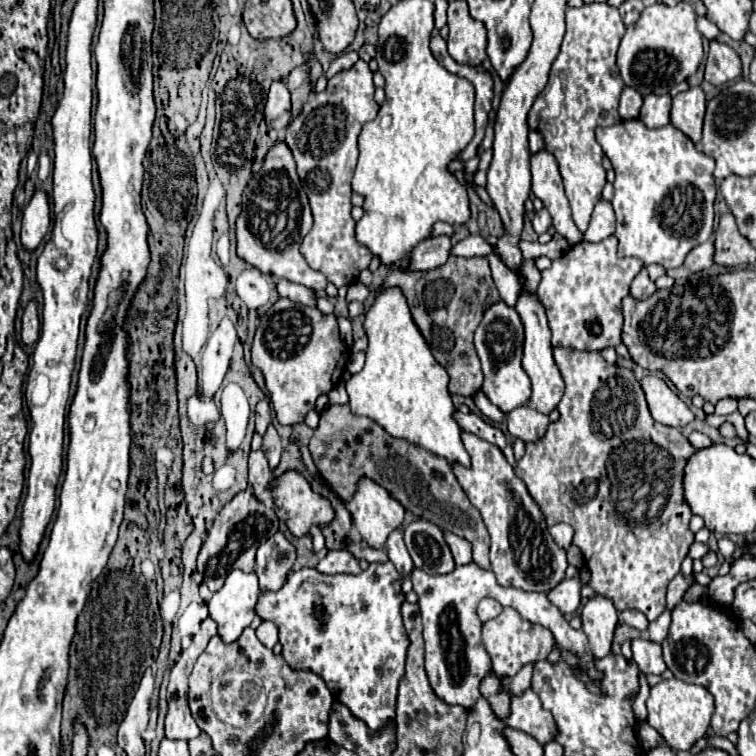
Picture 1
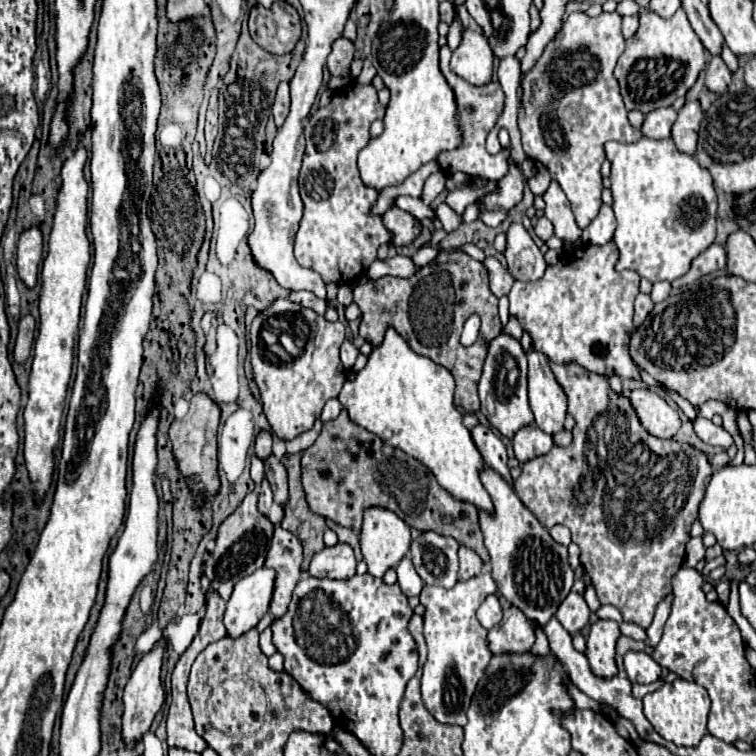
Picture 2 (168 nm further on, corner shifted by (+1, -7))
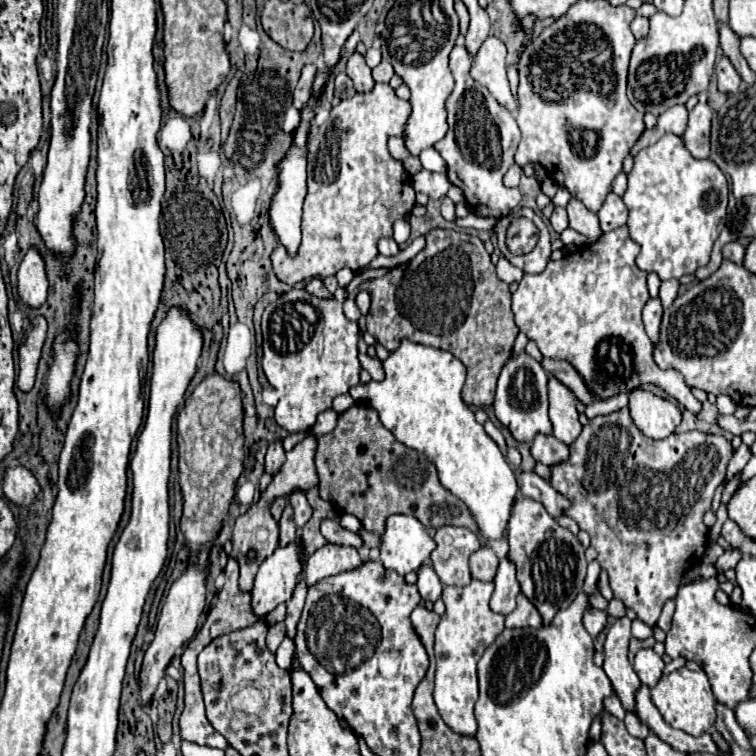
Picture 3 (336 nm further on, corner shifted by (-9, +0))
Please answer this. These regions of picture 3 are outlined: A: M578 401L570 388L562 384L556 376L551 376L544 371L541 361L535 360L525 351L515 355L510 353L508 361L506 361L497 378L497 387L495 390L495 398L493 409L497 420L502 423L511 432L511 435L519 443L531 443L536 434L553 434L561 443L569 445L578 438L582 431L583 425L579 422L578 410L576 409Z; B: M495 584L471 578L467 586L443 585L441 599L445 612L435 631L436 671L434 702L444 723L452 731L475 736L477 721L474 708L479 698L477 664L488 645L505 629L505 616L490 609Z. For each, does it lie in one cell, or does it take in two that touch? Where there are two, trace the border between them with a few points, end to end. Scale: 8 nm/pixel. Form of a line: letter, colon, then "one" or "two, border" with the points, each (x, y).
A: two, border (549, 375), (546, 382), (546, 390), (551, 433)
B: one

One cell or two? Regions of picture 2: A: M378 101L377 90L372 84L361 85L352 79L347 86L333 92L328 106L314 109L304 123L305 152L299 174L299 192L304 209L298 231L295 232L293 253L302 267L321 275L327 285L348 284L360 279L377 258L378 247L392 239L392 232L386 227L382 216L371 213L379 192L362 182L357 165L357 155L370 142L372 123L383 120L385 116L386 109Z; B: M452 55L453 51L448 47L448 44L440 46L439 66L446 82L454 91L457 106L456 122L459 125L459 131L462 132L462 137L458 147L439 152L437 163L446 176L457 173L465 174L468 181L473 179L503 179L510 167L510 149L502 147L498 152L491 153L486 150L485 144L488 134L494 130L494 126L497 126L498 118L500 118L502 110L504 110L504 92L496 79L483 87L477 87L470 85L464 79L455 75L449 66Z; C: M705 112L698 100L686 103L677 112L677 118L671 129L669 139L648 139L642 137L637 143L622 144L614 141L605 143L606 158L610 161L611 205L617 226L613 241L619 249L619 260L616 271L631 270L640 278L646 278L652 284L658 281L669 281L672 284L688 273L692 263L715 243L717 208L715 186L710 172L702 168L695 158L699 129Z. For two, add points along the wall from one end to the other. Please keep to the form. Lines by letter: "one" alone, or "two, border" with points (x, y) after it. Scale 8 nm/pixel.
A: one
B: one
C: two, border (671, 137), (674, 145), (679, 150), (694, 156)

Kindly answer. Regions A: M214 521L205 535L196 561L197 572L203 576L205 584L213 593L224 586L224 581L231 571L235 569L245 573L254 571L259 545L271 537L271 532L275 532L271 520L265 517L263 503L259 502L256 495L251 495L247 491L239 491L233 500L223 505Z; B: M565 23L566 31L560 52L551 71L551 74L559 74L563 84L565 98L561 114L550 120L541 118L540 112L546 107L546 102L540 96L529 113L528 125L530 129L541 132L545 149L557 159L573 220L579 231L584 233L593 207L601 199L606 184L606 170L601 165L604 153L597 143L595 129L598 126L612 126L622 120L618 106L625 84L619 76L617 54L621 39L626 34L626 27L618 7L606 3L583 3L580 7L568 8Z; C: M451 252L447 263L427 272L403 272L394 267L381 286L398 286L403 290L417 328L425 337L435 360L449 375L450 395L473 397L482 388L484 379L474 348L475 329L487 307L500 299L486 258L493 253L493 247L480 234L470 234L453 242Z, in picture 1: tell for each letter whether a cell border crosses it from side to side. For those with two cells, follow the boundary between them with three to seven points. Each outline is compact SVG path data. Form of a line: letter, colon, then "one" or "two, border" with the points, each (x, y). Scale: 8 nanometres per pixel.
A: one
B: one
C: two, border (452, 255), (469, 256), (485, 257)

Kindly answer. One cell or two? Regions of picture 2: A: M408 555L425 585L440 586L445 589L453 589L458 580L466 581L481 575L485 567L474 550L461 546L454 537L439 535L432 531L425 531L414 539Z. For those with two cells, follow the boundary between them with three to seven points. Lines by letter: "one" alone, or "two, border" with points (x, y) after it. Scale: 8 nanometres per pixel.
A: two, border (460, 545), (457, 551), (459, 579)

